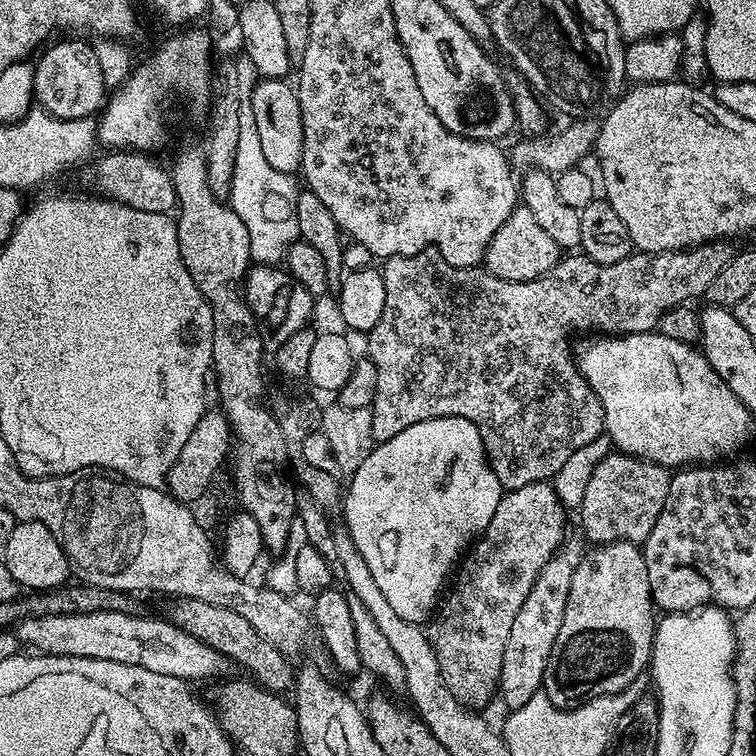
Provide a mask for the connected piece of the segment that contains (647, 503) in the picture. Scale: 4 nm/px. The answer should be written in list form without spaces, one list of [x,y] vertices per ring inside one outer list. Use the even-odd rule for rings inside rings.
[[[619,450],[610,451],[608,456],[597,463],[586,482],[586,492],[578,509],[580,524],[584,527],[583,539],[593,545],[609,544],[619,540],[643,545],[644,540],[650,538],[650,530],[654,530],[654,522],[658,522],[658,514],[662,514],[662,506],[666,506],[666,493],[670,491],[671,481],[672,472],[661,464],[640,460]]]

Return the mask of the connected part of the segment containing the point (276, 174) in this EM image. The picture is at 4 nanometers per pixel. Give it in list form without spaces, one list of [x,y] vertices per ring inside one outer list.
[[[244,102],[240,110],[238,152],[234,161],[234,176],[230,186],[227,203],[242,218],[246,230],[253,236],[258,231],[258,225],[269,220],[274,211],[272,200],[276,200],[275,207],[285,214],[295,213],[296,194],[298,185],[293,177],[282,170],[274,170],[266,157],[262,155],[262,145],[258,142],[258,130],[254,126],[254,110],[251,103]]]

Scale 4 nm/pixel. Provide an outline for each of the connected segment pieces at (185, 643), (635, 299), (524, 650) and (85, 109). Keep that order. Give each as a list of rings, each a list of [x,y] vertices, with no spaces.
[[[83,612],[50,616],[25,616],[14,631],[21,645],[46,656],[77,656],[122,662],[154,670],[154,674],[170,674],[189,682],[208,680],[211,676],[229,675],[230,661],[209,644],[188,636],[167,619],[132,616],[127,612]]]
[[[714,240],[711,244],[697,244],[694,248],[681,250],[679,252],[657,252],[649,254],[646,252],[636,252],[631,256],[622,258],[622,262],[614,262],[613,264],[599,264],[594,262],[588,256],[583,254],[568,254],[561,259],[560,263],[556,265],[554,271],[547,275],[541,276],[538,280],[527,280],[526,282],[510,282],[503,280],[485,270],[483,267],[477,266],[475,268],[459,268],[458,266],[450,266],[450,262],[446,262],[441,256],[433,254],[431,251],[425,250],[414,254],[413,256],[389,256],[383,261],[382,271],[384,274],[384,281],[386,282],[386,306],[382,306],[382,318],[378,318],[378,326],[374,326],[372,332],[367,333],[366,340],[368,340],[368,352],[366,352],[367,359],[372,360],[374,370],[378,372],[378,388],[374,390],[374,402],[372,403],[372,438],[373,441],[379,442],[382,440],[389,440],[394,438],[394,434],[402,434],[402,430],[406,430],[406,426],[414,426],[414,422],[426,422],[430,418],[466,418],[470,422],[474,422],[474,426],[478,426],[478,434],[484,443],[484,452],[488,456],[488,465],[494,470],[494,474],[498,478],[501,489],[511,490],[514,488],[521,488],[522,486],[530,486],[531,484],[539,484],[541,482],[548,482],[553,479],[553,476],[558,474],[558,470],[562,469],[570,454],[578,450],[579,447],[586,446],[587,443],[593,442],[600,433],[605,431],[604,427],[604,411],[602,410],[602,402],[598,402],[598,398],[594,394],[594,390],[589,384],[584,383],[584,376],[580,373],[577,361],[574,359],[574,352],[568,349],[568,339],[571,338],[575,332],[596,332],[592,334],[603,334],[605,337],[610,336],[630,336],[642,334],[643,332],[651,332],[659,329],[660,320],[672,308],[678,308],[692,302],[692,299],[703,297],[706,286],[710,286],[710,282],[714,282],[714,278],[718,275],[718,270],[722,270],[722,266],[726,266],[726,262],[730,262],[734,255],[733,245],[727,240]]]
[[[565,539],[560,549],[553,554],[550,562],[542,566],[538,578],[534,582],[534,590],[522,602],[522,610],[518,610],[518,618],[514,618],[514,626],[510,626],[510,638],[506,638],[506,650],[502,650],[502,670],[498,681],[498,696],[504,699],[505,709],[513,710],[526,706],[536,692],[541,691],[544,682],[544,671],[554,646],[554,638],[558,638],[558,629],[562,627],[562,614],[566,614],[566,602],[570,594],[570,578],[574,578],[574,570],[584,556],[586,544],[583,539]]]
[[[68,38],[52,45],[33,69],[33,99],[49,116],[59,120],[89,119],[97,113],[106,98],[106,85],[96,48],[80,38]]]

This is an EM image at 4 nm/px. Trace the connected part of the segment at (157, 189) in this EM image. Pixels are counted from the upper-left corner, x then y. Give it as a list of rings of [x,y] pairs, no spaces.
[[[112,150],[96,164],[96,177],[92,184],[97,193],[105,200],[130,206],[134,210],[149,212],[155,216],[167,216],[177,207],[176,191],[172,173],[163,168],[151,155],[135,150]]]

